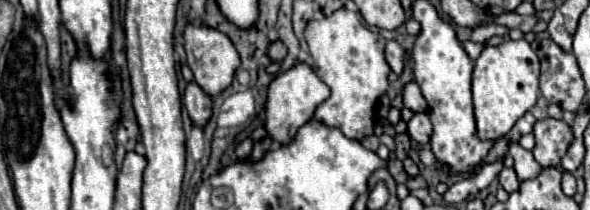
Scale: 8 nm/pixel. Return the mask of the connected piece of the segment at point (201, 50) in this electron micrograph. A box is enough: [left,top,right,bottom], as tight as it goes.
[185,26,239,98]

